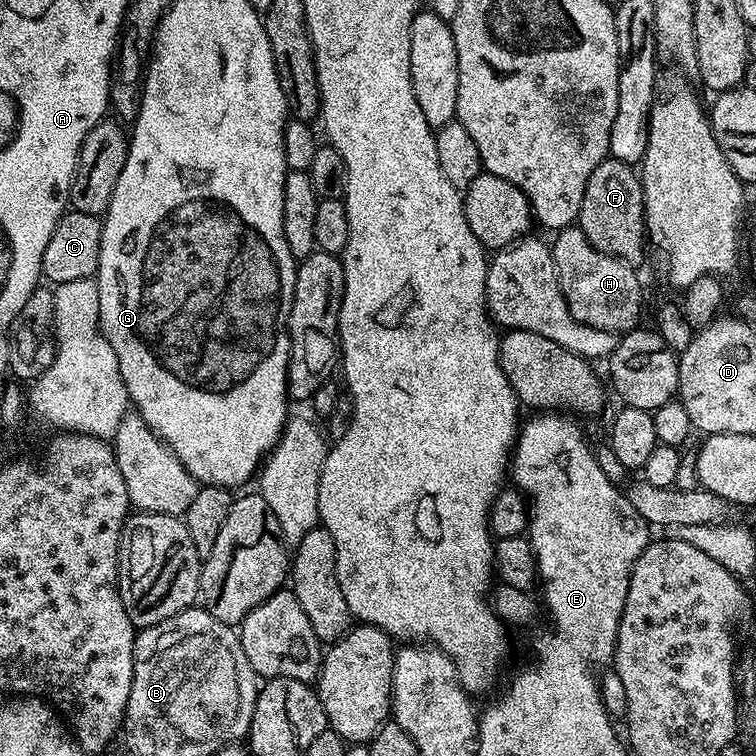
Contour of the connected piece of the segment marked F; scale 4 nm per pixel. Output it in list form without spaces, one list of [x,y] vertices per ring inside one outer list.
[[[609,158],[594,166],[594,174],[590,174],[590,182],[586,182],[586,190],[582,194],[578,227],[598,250],[617,256],[619,260],[636,262],[644,252],[644,244],[646,248],[646,229],[644,188],[633,165]]]

